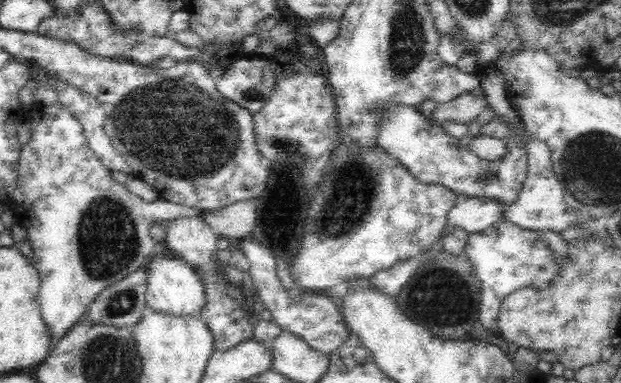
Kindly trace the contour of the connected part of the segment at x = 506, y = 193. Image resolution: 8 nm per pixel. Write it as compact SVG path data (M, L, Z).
M491 64L485 73L478 76L478 80L480 88L486 94L489 109L497 119L511 124L510 145L503 157L493 161L479 159L466 146L459 146L457 140L445 133L441 125L432 123L430 118L419 113L415 106L394 101L375 107L375 122L379 124L377 143L423 183L444 185L455 194L463 194L467 198L489 198L512 204L517 201L527 175L529 158L526 137L529 135L518 110L514 108L514 102L508 100L505 74L496 64Z

